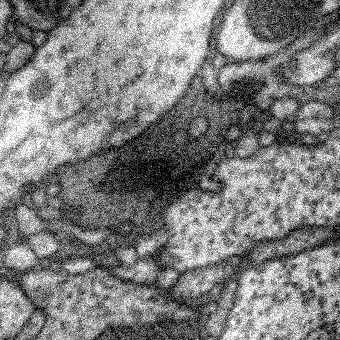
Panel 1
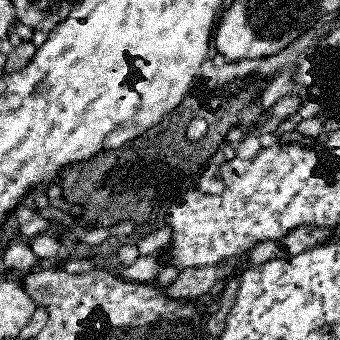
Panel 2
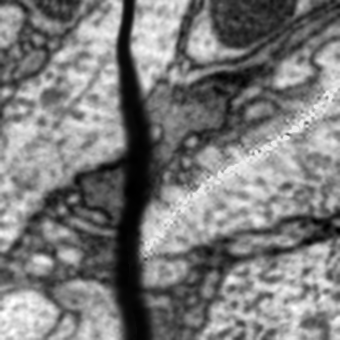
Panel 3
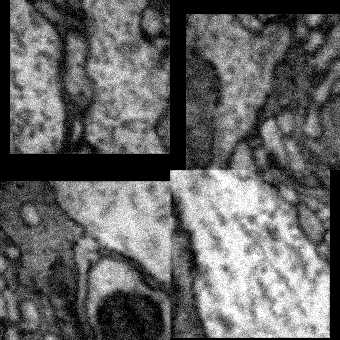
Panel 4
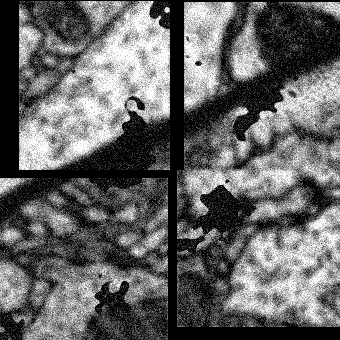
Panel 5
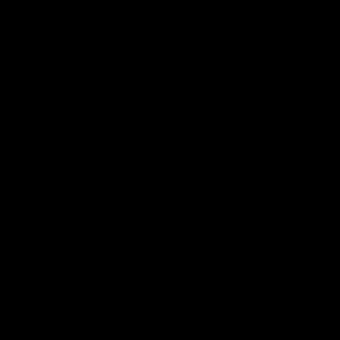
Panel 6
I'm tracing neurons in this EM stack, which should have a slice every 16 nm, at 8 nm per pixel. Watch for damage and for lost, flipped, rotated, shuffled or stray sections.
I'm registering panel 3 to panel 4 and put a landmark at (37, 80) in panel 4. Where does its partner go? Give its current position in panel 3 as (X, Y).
(295, 273)

